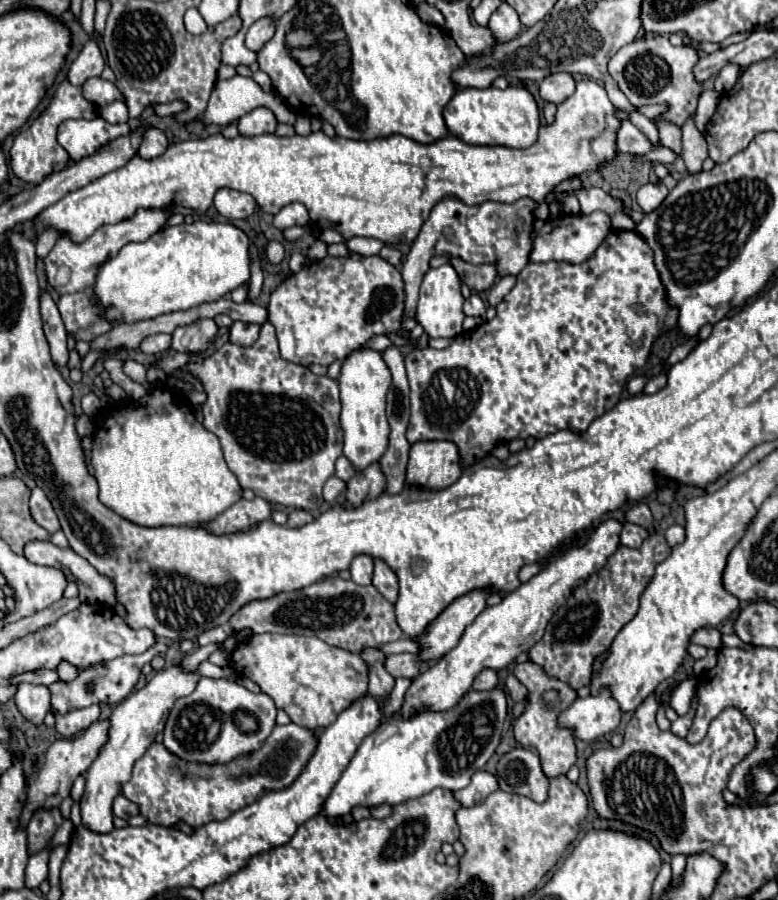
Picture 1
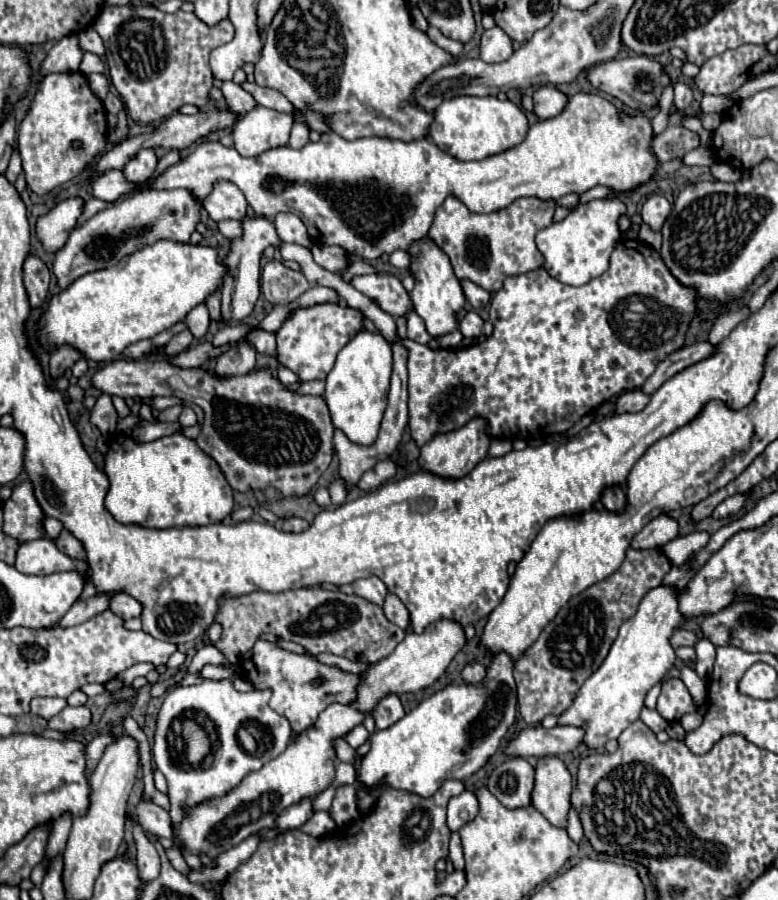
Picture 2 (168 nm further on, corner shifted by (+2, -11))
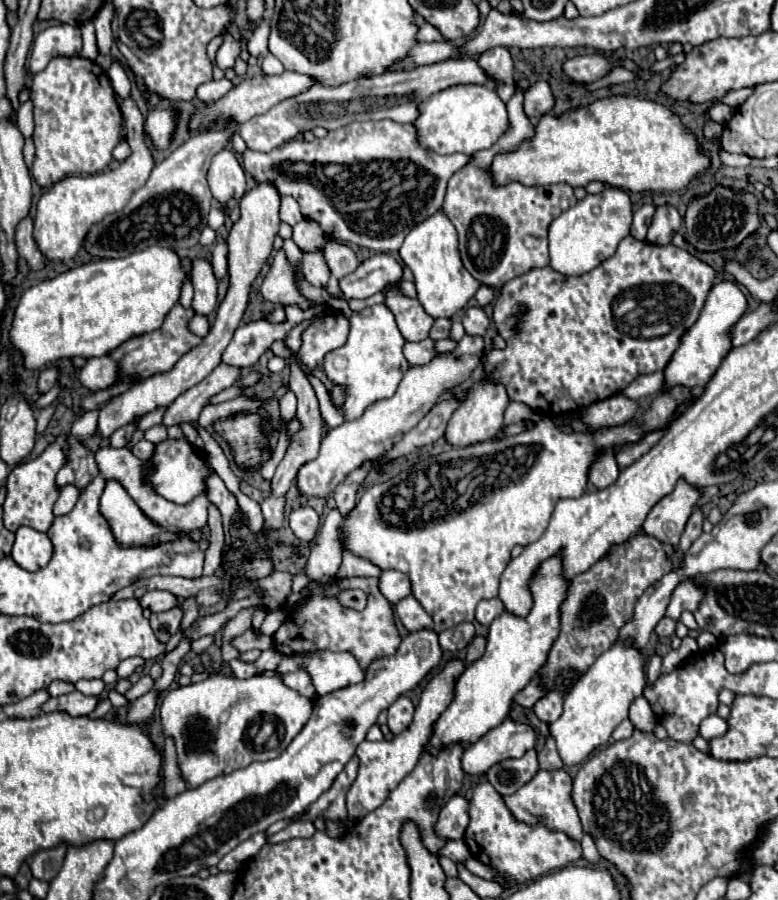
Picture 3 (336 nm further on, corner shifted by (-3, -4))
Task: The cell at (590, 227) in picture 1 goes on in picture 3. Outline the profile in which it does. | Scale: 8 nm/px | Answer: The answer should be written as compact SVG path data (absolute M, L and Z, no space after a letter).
M606 185L598 195L586 195L550 223L550 267L562 275L584 275L592 271L616 253L618 243L630 233L630 223L632 201L626 191Z

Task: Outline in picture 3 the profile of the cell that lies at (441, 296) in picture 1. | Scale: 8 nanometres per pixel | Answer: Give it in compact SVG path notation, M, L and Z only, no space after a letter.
M442 211L428 217L426 221L418 223L406 235L398 253L400 253L402 261L412 269L416 291L418 291L418 301L422 303L424 311L432 319L454 317L458 311L462 311L466 307L466 303L474 297L476 289L480 287L480 283L476 279L472 279L472 275L464 269L464 265L460 261L460 253L458 253L456 229Z

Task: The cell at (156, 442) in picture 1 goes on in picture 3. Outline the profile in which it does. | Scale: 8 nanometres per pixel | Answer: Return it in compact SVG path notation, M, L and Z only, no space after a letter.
M164 439L160 443L156 443L154 455L144 461L146 467L146 475L144 475L144 483L160 497L164 497L166 501L172 501L176 505L188 505L190 501L194 501L198 495L208 493L208 485L206 479L208 475L212 475L212 469L208 467L206 459L200 457L186 439Z

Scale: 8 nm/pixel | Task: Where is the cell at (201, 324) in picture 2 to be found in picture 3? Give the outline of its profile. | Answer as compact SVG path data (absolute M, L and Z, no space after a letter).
M204 259L192 261L192 285L194 285L194 301L192 309L196 315L210 315L218 305L218 281L212 275L212 267Z

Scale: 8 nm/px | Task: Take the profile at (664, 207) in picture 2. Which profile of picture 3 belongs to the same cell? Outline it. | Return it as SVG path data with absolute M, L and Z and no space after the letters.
M658 205L656 213L652 217L648 235L646 235L648 243L656 243L656 245L670 243L672 235L680 229L680 223L682 223L682 217L676 211L676 207L672 207L672 205Z

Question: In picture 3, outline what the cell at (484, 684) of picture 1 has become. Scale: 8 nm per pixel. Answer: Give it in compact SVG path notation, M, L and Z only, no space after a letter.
M474 637L474 641L466 649L466 663L478 661L484 655L484 647L486 647L486 639L484 637Z

